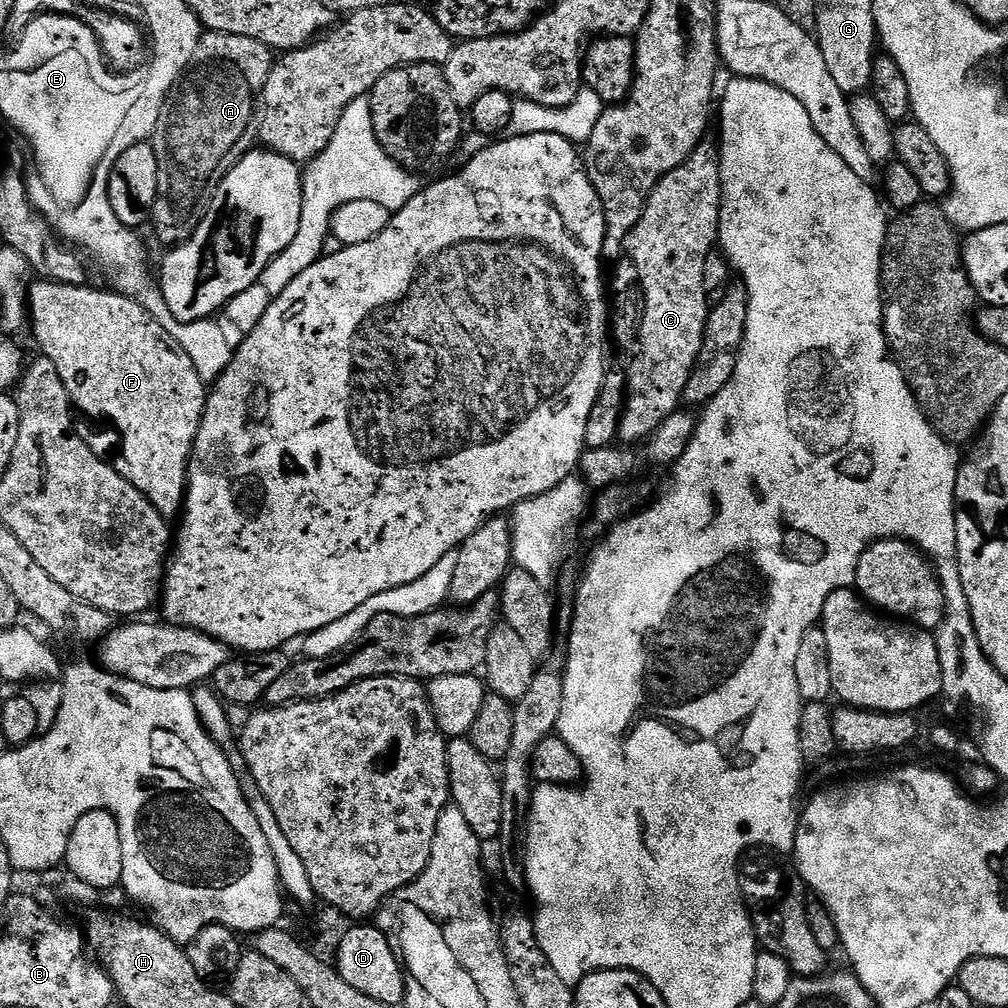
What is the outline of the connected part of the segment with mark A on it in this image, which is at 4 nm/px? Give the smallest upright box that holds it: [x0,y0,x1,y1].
[150,31,274,246]

